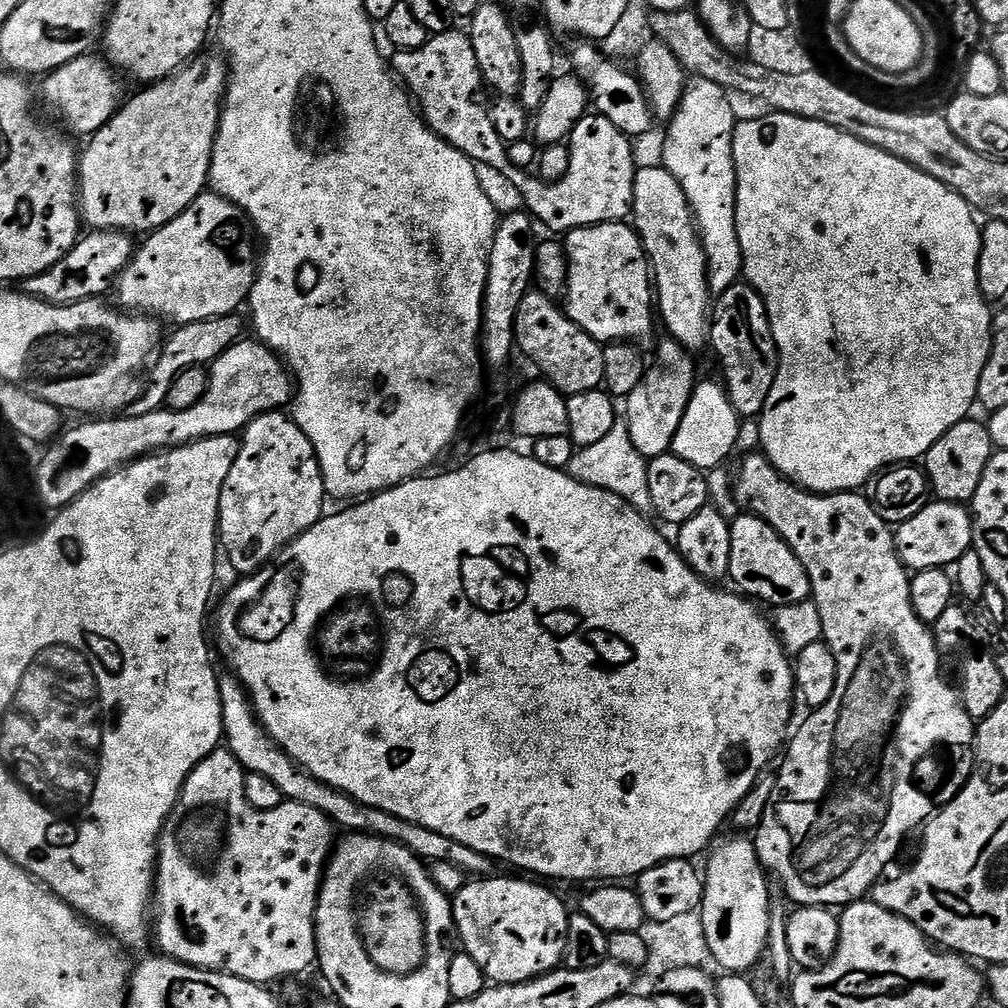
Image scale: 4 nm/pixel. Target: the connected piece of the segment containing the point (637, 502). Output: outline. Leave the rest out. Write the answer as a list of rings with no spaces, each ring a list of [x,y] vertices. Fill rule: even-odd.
[[[616,423],[614,430],[610,430],[606,438],[594,442],[594,446],[577,448],[566,471],[578,482],[589,484],[592,488],[610,490],[610,494],[618,494],[618,498],[626,498],[630,506],[634,506],[642,513],[652,512],[648,460],[634,446],[634,442],[630,442],[630,430],[627,423]]]

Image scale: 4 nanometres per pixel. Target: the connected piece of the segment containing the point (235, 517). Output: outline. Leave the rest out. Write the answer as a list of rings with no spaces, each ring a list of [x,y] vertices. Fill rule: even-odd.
[[[283,411],[267,412],[254,418],[244,427],[239,437],[240,450],[238,458],[234,458],[234,466],[230,466],[230,474],[226,474],[226,482],[220,495],[220,526],[218,544],[228,555],[236,574],[251,574],[271,564],[276,553],[292,543],[310,526],[314,526],[325,515],[324,479],[318,458],[314,454],[314,446],[310,446],[310,438],[302,434],[295,419]]]

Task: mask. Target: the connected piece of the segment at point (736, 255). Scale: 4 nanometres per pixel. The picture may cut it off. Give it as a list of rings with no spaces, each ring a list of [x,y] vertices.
[[[695,78],[687,81],[679,108],[667,121],[668,133],[664,136],[664,160],[662,167],[674,178],[678,178],[678,186],[686,194],[692,207],[692,217],[700,230],[700,241],[708,259],[708,287],[719,294],[734,286],[744,270],[742,246],[738,242],[738,226],[736,225],[736,167],[734,166],[734,130],[738,123],[738,115],[732,109],[733,97],[728,89],[718,86],[718,82],[706,82]]]

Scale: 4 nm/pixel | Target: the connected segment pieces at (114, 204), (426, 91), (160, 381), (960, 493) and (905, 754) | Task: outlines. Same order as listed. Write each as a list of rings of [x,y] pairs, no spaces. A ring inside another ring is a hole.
[[[201,54],[188,61],[179,72],[147,85],[87,141],[88,149],[85,152],[83,149],[78,156],[78,203],[83,223],[89,229],[151,234],[178,218],[178,214],[189,208],[209,187],[212,151],[220,129],[230,69],[219,55],[208,55]]]
[[[453,30],[450,32],[437,32],[433,35],[423,46],[420,48],[415,48],[414,50],[400,50],[395,53],[396,57],[391,57],[390,64],[394,69],[395,75],[399,77],[405,88],[408,89],[409,93],[414,97],[415,103],[418,105],[419,111],[422,113],[425,122],[428,124],[429,128],[432,129],[436,135],[442,137],[442,139],[449,144],[454,146],[458,150],[462,150],[462,154],[466,154],[471,160],[475,160],[477,165],[485,164],[486,166],[493,167],[495,170],[501,171],[502,174],[506,176],[518,188],[519,193],[524,199],[523,207],[527,209],[529,213],[541,225],[545,224],[549,228],[549,233],[558,234],[554,232],[561,232],[561,234],[567,234],[573,232],[575,228],[589,228],[595,224],[614,224],[617,222],[624,222],[629,219],[632,215],[632,199],[634,198],[634,178],[636,177],[636,169],[638,167],[638,161],[636,161],[636,156],[632,153],[633,141],[626,134],[622,134],[622,130],[618,130],[618,126],[614,126],[614,122],[610,122],[610,118],[599,114],[585,114],[582,119],[577,122],[577,124],[572,127],[571,136],[567,137],[566,143],[568,149],[570,150],[570,170],[566,170],[566,174],[558,182],[553,184],[545,184],[543,180],[540,179],[539,175],[533,174],[527,168],[519,168],[514,166],[510,162],[508,157],[508,145],[505,144],[504,139],[498,134],[498,130],[494,128],[494,122],[492,121],[492,113],[490,111],[489,105],[487,103],[483,104],[480,101],[480,88],[485,87],[484,75],[480,72],[480,67],[478,66],[478,58],[476,57],[476,51],[472,45],[472,37],[467,31],[460,32],[461,30]]]
[[[233,314],[231,316],[219,316],[214,319],[204,319],[202,322],[183,324],[177,327],[169,339],[161,345],[149,372],[144,392],[132,403],[129,403],[128,412],[131,416],[141,416],[159,411],[166,403],[169,396],[170,386],[174,378],[184,369],[201,367],[211,364],[232,344],[243,337],[243,328],[246,328],[241,320],[242,316]]]
[[[969,418],[958,422],[958,426],[946,430],[946,434],[942,434],[942,438],[938,438],[938,442],[934,442],[934,446],[930,446],[930,450],[922,458],[922,467],[928,475],[928,483],[932,485],[935,499],[945,504],[967,505],[971,502],[978,490],[978,482],[982,482],[982,474],[986,474],[986,466],[993,451],[987,423],[980,421],[979,424],[975,418]]]
[[[748,454],[743,457],[740,469],[734,472],[734,487],[736,489],[736,500],[741,509],[747,510],[751,515],[760,516],[773,528],[779,536],[784,539],[794,550],[794,554],[802,562],[806,574],[812,583],[812,603],[818,606],[818,614],[822,614],[822,630],[824,643],[830,646],[834,654],[834,662],[838,662],[838,686],[834,686],[834,694],[830,694],[830,702],[826,706],[817,708],[807,713],[808,717],[799,724],[791,733],[786,744],[786,751],[779,761],[780,772],[775,773],[776,785],[770,806],[762,818],[759,828],[754,833],[756,846],[756,857],[764,865],[765,869],[774,877],[775,883],[784,889],[789,901],[793,905],[806,908],[819,908],[821,906],[835,909],[836,904],[847,906],[855,900],[863,900],[871,893],[873,886],[880,883],[888,863],[900,852],[904,844],[904,835],[907,832],[917,831],[921,827],[920,816],[928,812],[928,800],[920,796],[920,792],[912,792],[908,772],[912,772],[912,764],[916,764],[916,756],[920,752],[928,752],[936,740],[952,740],[952,744],[964,744],[968,740],[968,731],[974,727],[972,715],[964,709],[957,689],[952,688],[940,677],[940,652],[936,649],[938,643],[933,629],[914,614],[914,606],[910,598],[909,569],[905,568],[896,553],[896,538],[893,529],[874,510],[867,495],[859,491],[854,492],[829,492],[817,494],[805,492],[799,484],[792,483],[777,470],[768,457],[763,454]]]

